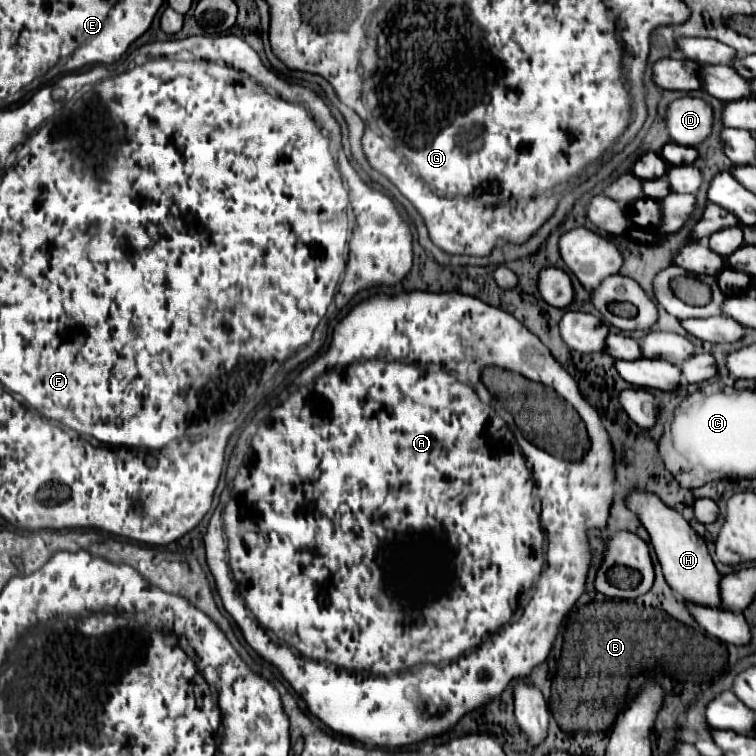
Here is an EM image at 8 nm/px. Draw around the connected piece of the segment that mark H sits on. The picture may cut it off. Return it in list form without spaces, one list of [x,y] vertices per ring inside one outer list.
[[[631,493],[627,503],[629,503],[629,509],[639,515],[641,523],[649,531],[651,545],[655,547],[659,563],[663,565],[663,573],[669,587],[683,601],[691,601],[693,605],[709,605],[711,609],[727,609],[723,601],[719,601],[721,575],[709,555],[707,543],[697,535],[697,531],[679,513],[663,505],[663,501],[659,501],[659,497],[653,497],[651,493]]]

